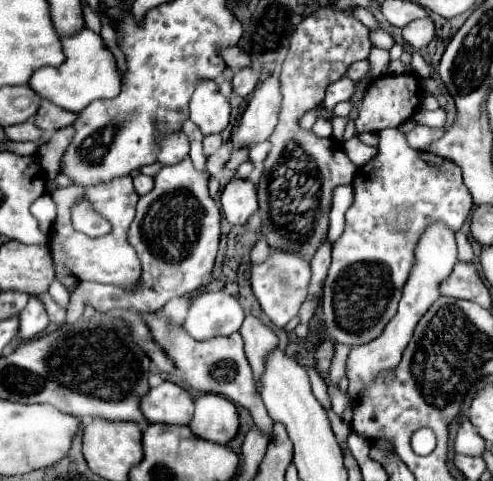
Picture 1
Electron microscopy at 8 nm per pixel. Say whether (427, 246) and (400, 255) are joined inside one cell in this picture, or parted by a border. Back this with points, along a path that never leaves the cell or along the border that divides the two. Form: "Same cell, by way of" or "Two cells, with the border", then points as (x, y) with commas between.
Two cells, with the border (397, 310), (404, 285), (415, 261), (414, 249), (419, 238), (424, 234), (426, 227), (433, 222), (441, 221), (456, 233)

